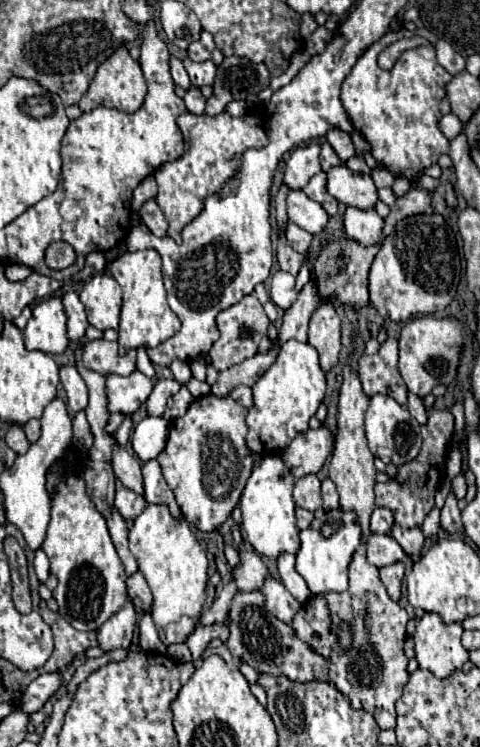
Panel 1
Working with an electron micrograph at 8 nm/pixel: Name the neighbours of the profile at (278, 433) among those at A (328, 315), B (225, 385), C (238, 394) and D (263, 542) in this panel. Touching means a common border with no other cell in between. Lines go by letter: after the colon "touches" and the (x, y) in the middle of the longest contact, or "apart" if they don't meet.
A: touches (318, 357)
B: touches (269, 367)
C: touches (252, 397)
D: touches (272, 454)

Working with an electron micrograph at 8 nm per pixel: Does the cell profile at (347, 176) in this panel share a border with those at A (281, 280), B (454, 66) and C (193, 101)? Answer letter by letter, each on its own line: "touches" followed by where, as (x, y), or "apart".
A: apart
B: apart
C: apart

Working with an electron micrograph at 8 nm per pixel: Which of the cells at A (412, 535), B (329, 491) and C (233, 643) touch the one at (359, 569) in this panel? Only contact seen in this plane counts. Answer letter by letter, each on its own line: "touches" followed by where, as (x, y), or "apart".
A: apart
B: apart
C: touches (327, 670)

